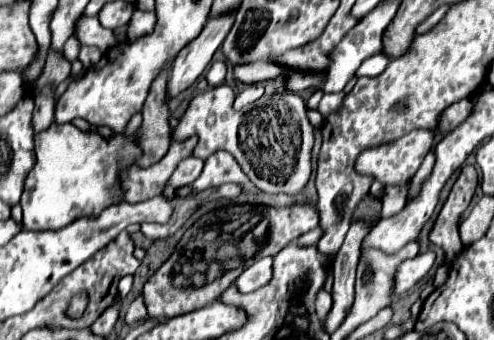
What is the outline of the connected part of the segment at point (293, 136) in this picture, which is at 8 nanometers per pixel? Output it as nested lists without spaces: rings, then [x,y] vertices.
[[[228,85],[210,87],[204,93],[198,93],[174,127],[172,139],[184,141],[198,135],[192,155],[200,159],[206,159],[220,149],[232,153],[242,171],[264,193],[300,193],[310,177],[310,151],[314,145],[314,129],[306,117],[306,105],[300,95],[264,93],[262,99],[242,111],[234,111],[234,97],[234,89]]]

